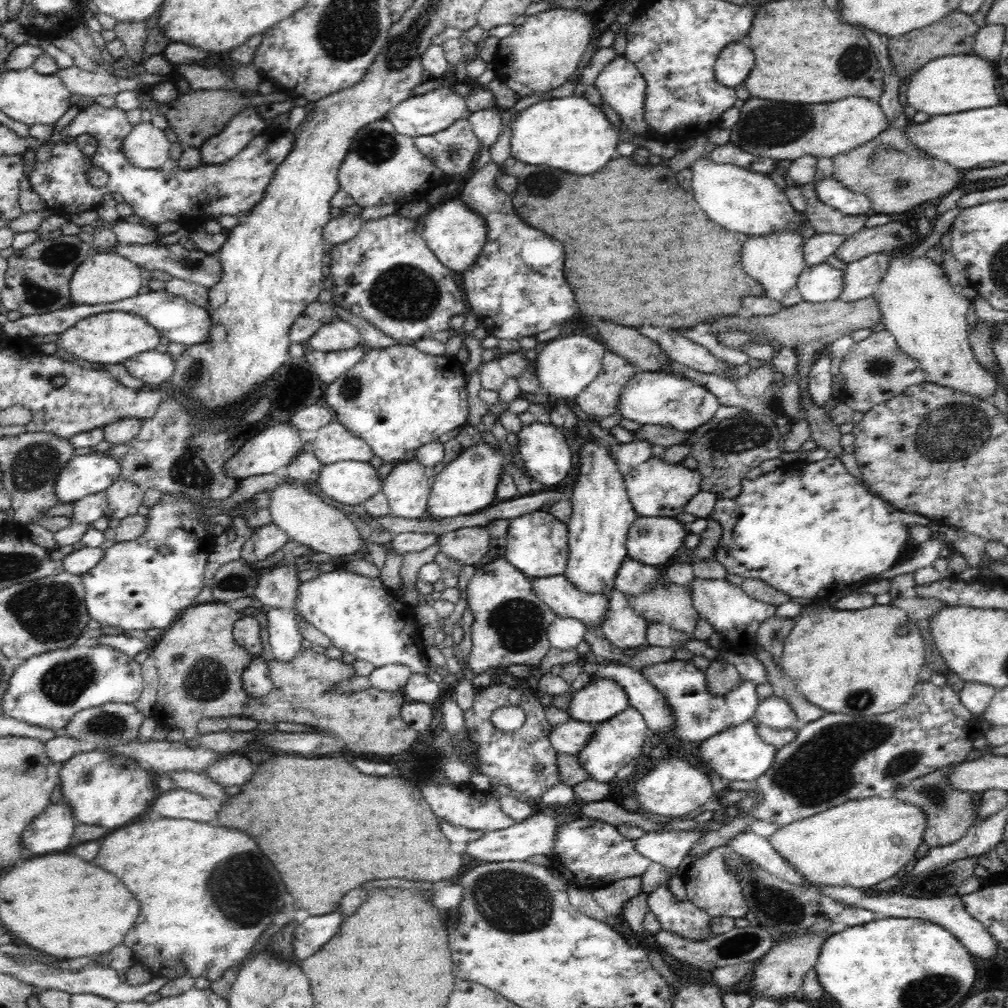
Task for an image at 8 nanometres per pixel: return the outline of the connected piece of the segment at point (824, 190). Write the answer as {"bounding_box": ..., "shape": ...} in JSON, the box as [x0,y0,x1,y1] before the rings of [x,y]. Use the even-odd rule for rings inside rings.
{"bounding_box":[816,178,872,216],"shape":[[[834,178],[816,182],[816,193],[818,199],[840,210],[846,216],[858,216],[859,214],[868,214],[871,211],[872,202],[868,196],[852,192],[849,188],[838,183]]]}

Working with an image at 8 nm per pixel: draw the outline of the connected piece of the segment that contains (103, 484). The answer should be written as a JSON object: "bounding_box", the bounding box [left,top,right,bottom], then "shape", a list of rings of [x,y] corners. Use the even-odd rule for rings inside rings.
{"bounding_box":[55,452,120,504],"shape":[[[96,452],[74,455],[55,484],[58,504],[105,491],[120,476],[120,460],[112,454]]]}

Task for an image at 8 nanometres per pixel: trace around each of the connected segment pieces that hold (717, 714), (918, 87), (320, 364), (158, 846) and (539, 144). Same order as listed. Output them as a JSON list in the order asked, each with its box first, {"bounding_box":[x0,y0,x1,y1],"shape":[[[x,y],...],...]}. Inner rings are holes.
[{"bounding_box":[641,660,760,741],"shape":[[[674,660],[654,664],[654,666],[646,666],[641,672],[670,703],[672,713],[674,713],[675,726],[668,736],[672,736],[678,741],[703,741],[728,727],[753,720],[757,704],[760,702],[756,695],[757,684],[742,678],[732,686],[731,693],[724,695],[712,693],[707,687],[705,671],[698,669],[691,660]]]},{"bounding_box":[903,54,1000,117],"shape":[[[970,54],[945,55],[932,59],[918,69],[903,86],[908,103],[916,111],[925,112],[930,117],[940,117],[967,112],[978,108],[992,108],[1000,105],[996,90],[999,74],[993,62]]]},{"bounding_box":[306,346,366,384],"shape":[[[356,346],[350,350],[339,350],[336,352],[320,352],[308,350],[306,358],[309,364],[321,378],[321,382],[330,384],[338,376],[342,376],[346,370],[350,370],[357,362],[360,362],[366,348]]]},{"bounding_box":[92,817,286,982],"shape":[[[158,817],[124,826],[102,840],[92,864],[116,874],[140,898],[140,916],[124,944],[134,951],[137,963],[164,978],[204,976],[212,982],[222,977],[224,970],[244,962],[261,946],[262,932],[286,896],[280,874],[248,834],[192,819]]]},{"bounding_box":[510,96,620,174],"shape":[[[570,96],[542,100],[522,110],[511,124],[510,146],[511,156],[526,164],[546,164],[552,168],[560,168],[574,174],[594,174],[608,160],[618,146],[620,130],[611,116],[598,107],[589,104],[584,96]]]}]

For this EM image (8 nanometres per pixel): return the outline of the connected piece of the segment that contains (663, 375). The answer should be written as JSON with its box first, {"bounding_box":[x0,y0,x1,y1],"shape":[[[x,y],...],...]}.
{"bounding_box":[617,371,722,431],"shape":[[[641,371],[629,378],[621,388],[617,408],[623,418],[640,424],[657,424],[674,427],[676,430],[692,431],[706,424],[722,405],[704,386],[668,372]]]}

